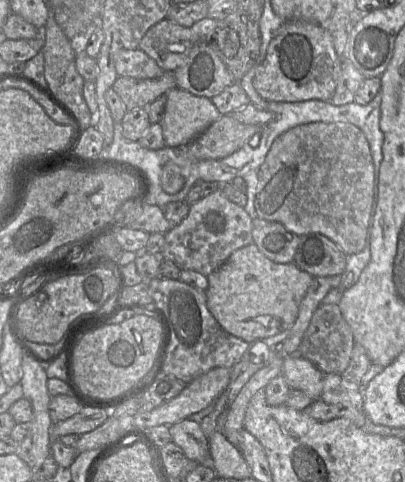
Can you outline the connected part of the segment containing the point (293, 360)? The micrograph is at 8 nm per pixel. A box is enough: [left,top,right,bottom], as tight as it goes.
[282,353,323,400]

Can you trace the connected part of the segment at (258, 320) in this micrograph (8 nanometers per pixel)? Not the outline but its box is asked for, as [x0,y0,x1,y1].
[205,243,314,344]

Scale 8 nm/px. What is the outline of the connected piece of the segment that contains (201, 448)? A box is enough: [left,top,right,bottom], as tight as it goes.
[170,420,210,463]

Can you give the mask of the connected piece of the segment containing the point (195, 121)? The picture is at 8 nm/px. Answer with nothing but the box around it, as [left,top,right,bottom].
[160,87,221,147]

